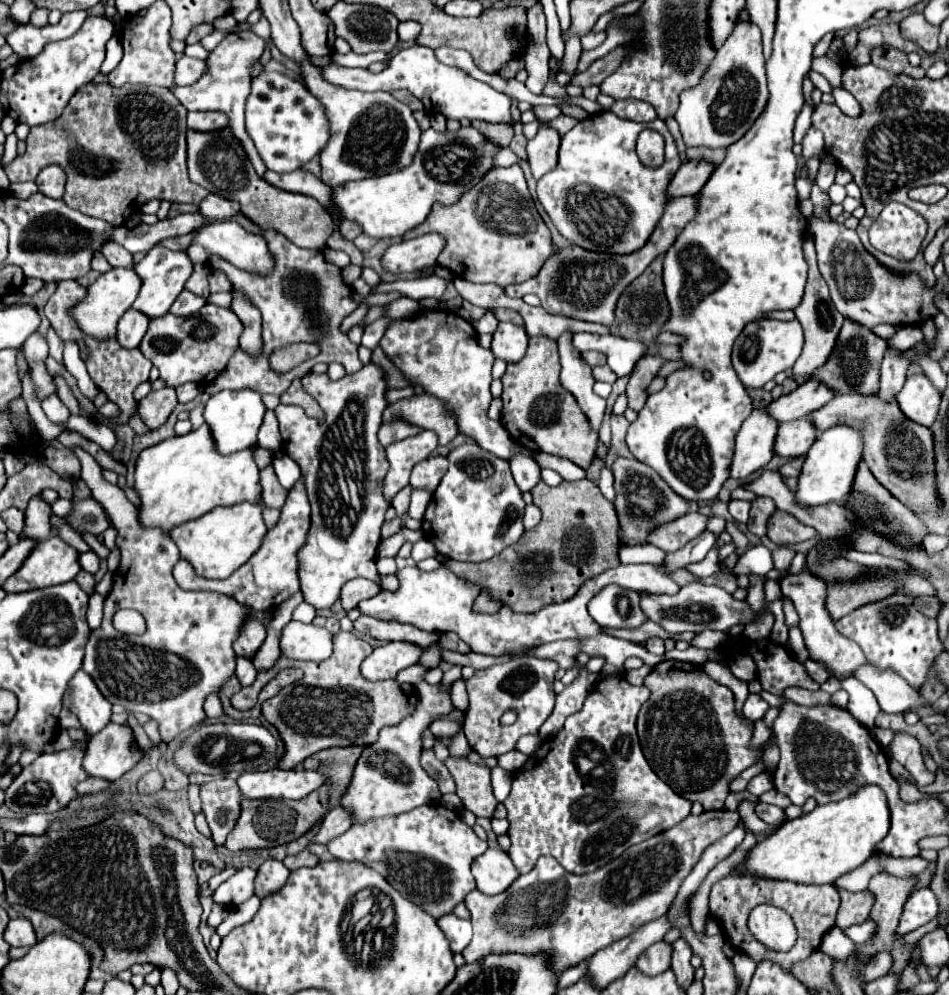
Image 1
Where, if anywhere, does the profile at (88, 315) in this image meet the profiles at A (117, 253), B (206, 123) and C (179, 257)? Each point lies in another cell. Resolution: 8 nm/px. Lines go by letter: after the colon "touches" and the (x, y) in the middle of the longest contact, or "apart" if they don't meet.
A: touches (123, 266)
B: apart
C: touches (140, 288)

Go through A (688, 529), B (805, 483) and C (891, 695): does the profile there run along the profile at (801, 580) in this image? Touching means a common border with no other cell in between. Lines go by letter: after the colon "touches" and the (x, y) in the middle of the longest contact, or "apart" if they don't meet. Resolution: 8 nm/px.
A: apart
B: apart
C: touches (858, 668)

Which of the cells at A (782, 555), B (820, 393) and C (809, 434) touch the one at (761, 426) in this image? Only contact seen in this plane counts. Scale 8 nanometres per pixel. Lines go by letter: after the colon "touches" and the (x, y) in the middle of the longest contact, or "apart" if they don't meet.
A: apart
B: touches (770, 414)
C: touches (775, 438)

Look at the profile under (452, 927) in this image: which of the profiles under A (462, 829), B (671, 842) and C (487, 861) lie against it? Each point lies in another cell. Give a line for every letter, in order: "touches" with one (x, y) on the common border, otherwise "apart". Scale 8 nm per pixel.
A: touches (444, 914)
B: touches (471, 935)
C: apart

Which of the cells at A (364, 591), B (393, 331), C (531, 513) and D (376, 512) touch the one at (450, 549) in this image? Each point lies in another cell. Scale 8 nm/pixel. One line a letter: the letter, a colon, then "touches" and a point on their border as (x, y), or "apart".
A: apart
B: touches (489, 451)
C: touches (523, 517)
D: apart

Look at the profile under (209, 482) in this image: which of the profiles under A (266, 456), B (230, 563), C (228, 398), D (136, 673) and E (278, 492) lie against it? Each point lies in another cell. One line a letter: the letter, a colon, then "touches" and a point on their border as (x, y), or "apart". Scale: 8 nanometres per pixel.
A: touches (254, 460)
B: touches (213, 509)
C: touches (217, 449)
D: touches (149, 526)
E: touches (259, 483)

